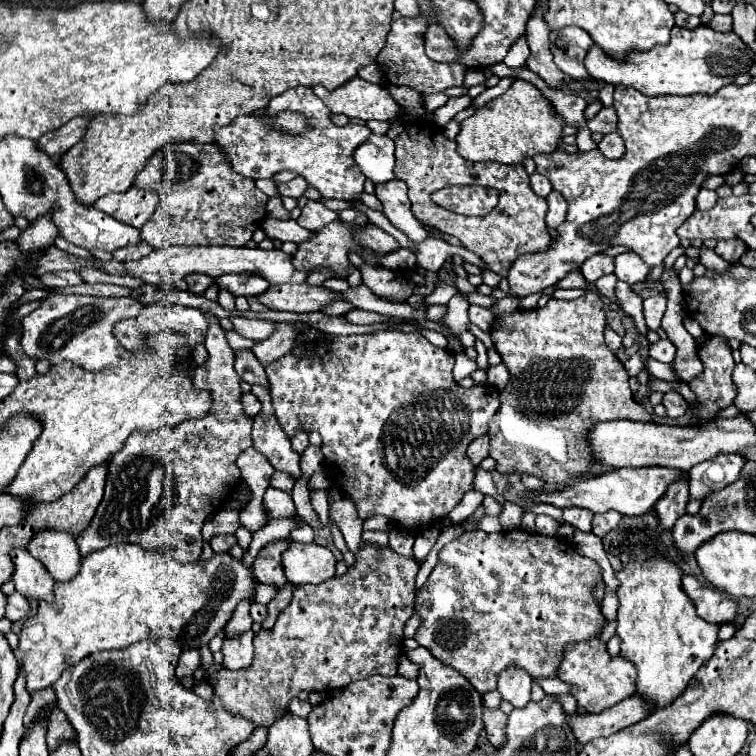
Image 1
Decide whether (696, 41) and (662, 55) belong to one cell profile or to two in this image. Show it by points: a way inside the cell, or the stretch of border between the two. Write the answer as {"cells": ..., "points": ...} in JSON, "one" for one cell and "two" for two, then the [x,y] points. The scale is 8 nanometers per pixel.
{"cells":"one","points":[[685,47]]}

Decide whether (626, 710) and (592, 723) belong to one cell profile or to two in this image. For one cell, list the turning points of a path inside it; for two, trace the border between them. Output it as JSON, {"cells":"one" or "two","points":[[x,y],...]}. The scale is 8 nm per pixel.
{"cells":"one","points":[[608,719]]}

